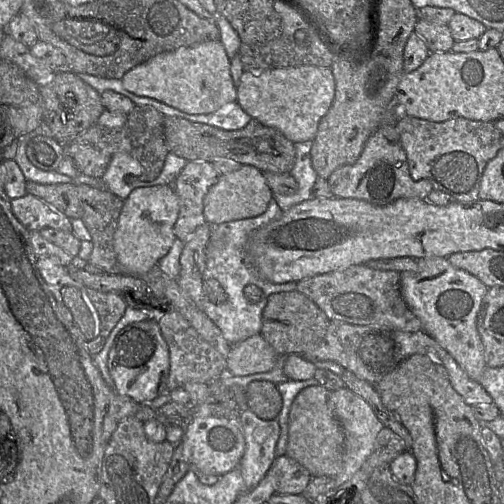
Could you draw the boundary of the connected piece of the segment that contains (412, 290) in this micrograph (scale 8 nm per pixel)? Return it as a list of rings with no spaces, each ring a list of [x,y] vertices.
[[[445,257],[417,259],[414,270],[400,273],[401,295],[409,309],[418,317],[422,329],[446,350],[474,381],[479,380],[487,367],[485,350],[477,330],[477,317],[488,287],[477,277],[454,267]]]

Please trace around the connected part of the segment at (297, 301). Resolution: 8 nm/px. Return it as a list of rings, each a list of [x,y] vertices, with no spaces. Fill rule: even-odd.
[[[280,292],[268,297],[262,312],[260,334],[277,355],[303,354],[316,346],[326,333],[330,320],[307,296],[297,292]]]

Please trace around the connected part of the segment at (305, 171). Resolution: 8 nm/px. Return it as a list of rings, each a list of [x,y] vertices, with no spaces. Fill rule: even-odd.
[[[311,142],[295,143],[295,162],[289,174],[297,182],[298,188],[292,195],[273,195],[282,212],[312,198],[312,187],[318,175],[312,166],[310,150]]]

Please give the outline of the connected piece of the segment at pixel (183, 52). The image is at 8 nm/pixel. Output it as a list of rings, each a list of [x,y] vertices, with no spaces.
[[[219,40],[158,54],[128,71],[121,82],[126,90],[137,96],[153,98],[192,115],[214,113],[237,101],[230,60]]]

